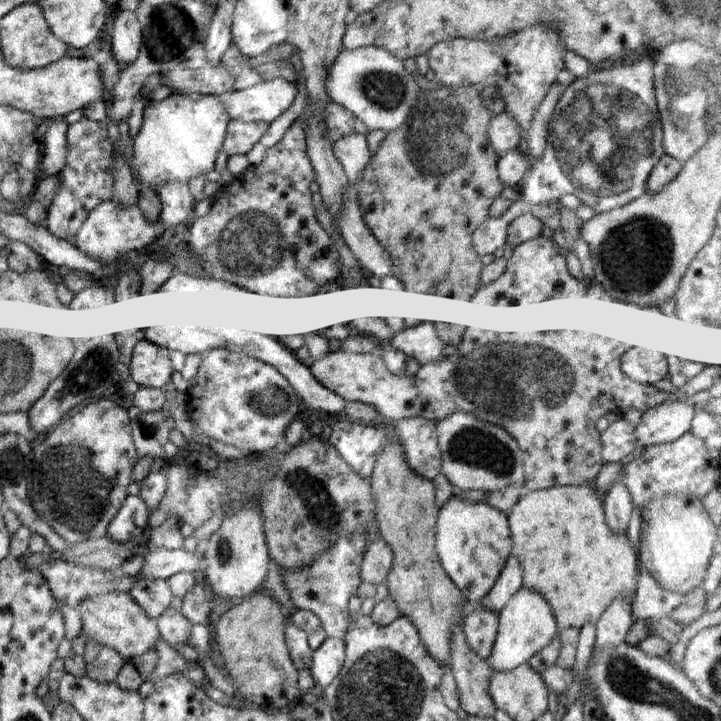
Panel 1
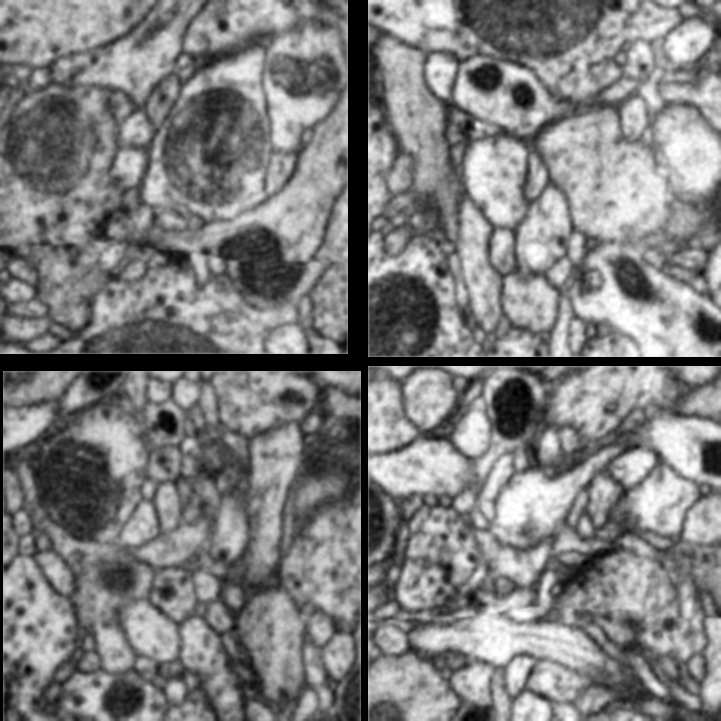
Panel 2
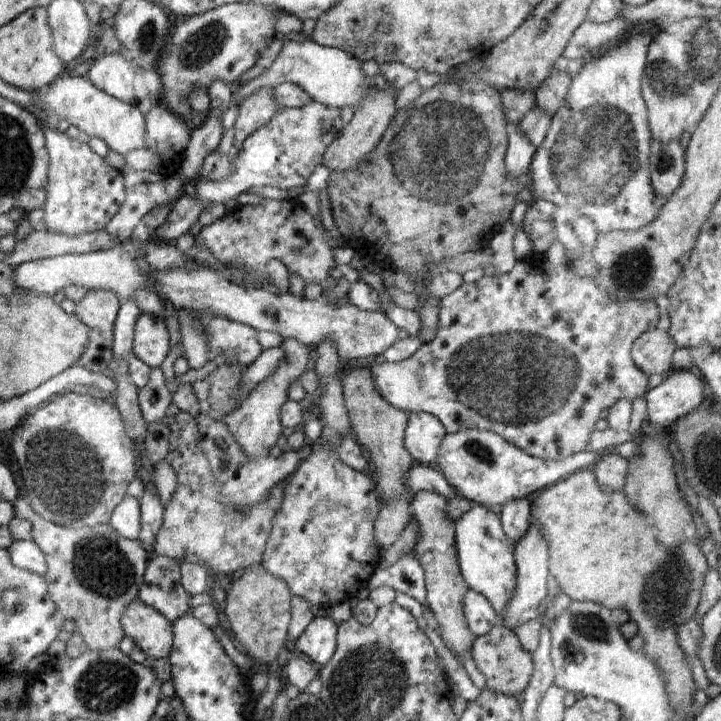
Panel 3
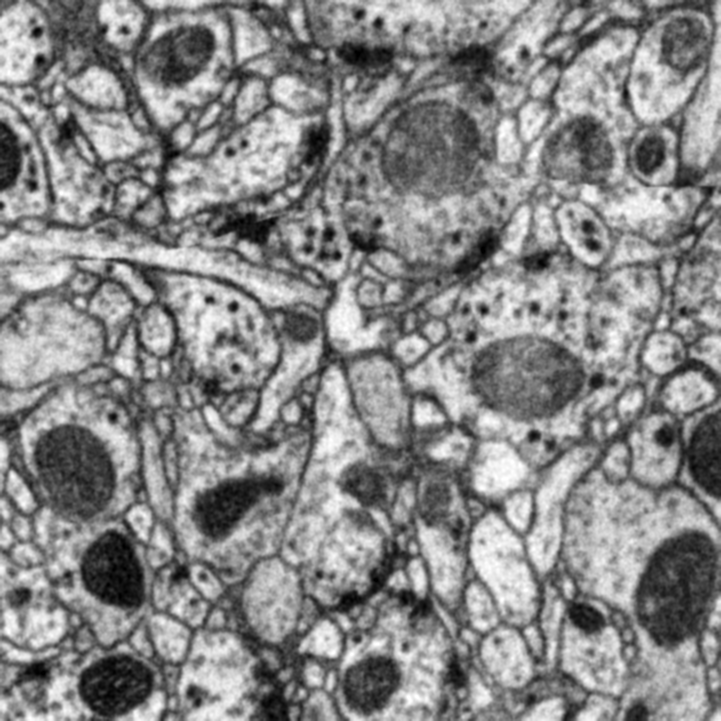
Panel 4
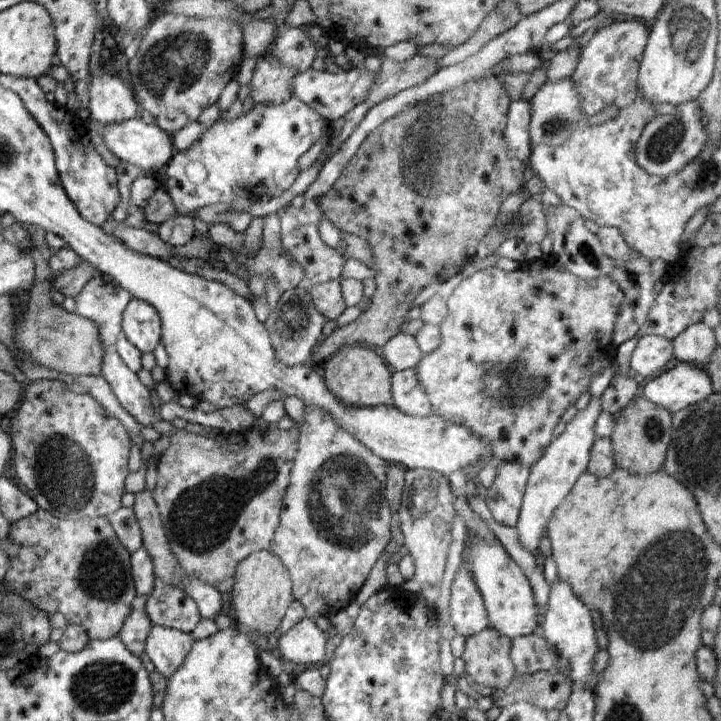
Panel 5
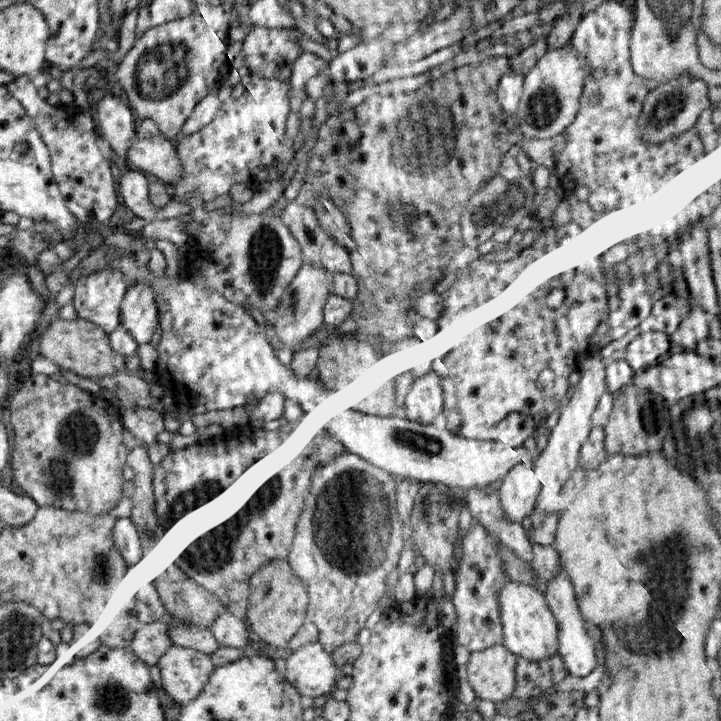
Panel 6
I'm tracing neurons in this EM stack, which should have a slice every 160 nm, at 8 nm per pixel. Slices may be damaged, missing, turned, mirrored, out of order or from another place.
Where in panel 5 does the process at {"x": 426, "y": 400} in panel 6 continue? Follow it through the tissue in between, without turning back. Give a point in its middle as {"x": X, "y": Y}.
{"x": 409, "y": 394}

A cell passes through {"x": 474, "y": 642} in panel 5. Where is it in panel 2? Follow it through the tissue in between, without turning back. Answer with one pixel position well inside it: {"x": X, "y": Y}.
{"x": 530, "y": 302}

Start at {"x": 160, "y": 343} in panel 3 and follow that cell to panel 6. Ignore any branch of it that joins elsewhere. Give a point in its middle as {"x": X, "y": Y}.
{"x": 140, "y": 318}

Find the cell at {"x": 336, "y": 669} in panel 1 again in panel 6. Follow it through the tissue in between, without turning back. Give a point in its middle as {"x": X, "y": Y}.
{"x": 310, "y": 670}

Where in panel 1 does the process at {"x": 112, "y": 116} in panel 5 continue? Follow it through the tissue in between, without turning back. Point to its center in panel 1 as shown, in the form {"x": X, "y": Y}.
{"x": 126, "y": 30}

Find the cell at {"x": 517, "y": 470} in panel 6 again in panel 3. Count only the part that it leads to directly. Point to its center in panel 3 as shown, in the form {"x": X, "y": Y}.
{"x": 516, "y": 517}

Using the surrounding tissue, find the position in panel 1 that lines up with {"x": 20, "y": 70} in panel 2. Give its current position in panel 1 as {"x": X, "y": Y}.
{"x": 406, "y": 59}

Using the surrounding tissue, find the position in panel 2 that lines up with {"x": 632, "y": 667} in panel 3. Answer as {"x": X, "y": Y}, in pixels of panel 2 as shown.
{"x": 651, "y": 303}

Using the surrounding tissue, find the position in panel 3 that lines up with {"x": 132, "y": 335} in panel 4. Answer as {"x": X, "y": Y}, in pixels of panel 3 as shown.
{"x": 121, "y": 336}

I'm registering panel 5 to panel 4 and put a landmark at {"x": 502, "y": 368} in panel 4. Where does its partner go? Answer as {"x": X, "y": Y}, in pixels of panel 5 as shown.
{"x": 491, "y": 369}

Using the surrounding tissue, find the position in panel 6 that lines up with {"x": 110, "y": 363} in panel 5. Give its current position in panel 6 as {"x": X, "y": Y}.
{"x": 109, "y": 361}

